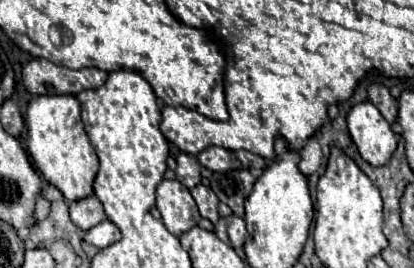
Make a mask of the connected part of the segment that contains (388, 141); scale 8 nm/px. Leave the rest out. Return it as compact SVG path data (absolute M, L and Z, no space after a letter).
M365 101L355 105L347 115L347 125L353 143L371 167L383 167L389 163L397 147L395 133L373 103Z

